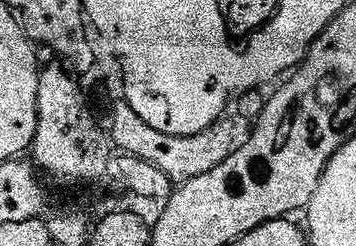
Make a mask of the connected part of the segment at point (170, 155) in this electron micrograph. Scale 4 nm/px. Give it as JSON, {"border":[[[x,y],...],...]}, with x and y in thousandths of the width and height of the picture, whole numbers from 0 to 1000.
{"border":[[[354,415],[320,419],[309,451],[315,451],[309,553],[317,593],[346,626],[382,634],[382,642],[444,679],[494,752],[525,744],[545,720],[584,703],[587,691],[624,667],[663,606],[657,524],[635,484],[612,488],[562,545],[506,561],[492,549],[455,545],[430,524],[427,512],[396,488],[393,467]]]}

